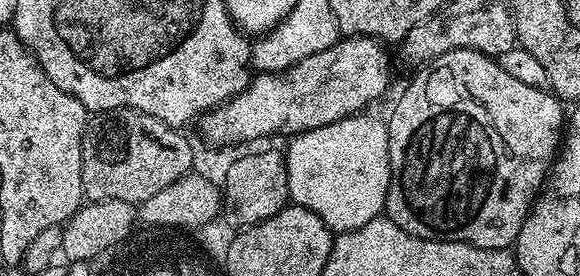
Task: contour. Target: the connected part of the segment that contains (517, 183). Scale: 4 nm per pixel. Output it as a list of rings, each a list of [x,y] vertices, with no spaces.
[[[452,49],[452,53],[444,53],[431,63],[425,64],[417,72],[418,75],[402,91],[402,96],[394,103],[394,112],[386,123],[388,133],[388,153],[390,154],[390,184],[386,194],[385,218],[392,220],[400,229],[421,239],[447,239],[457,243],[471,243],[480,249],[505,251],[513,248],[518,240],[520,229],[530,212],[535,199],[538,198],[550,168],[560,151],[564,139],[563,100],[549,90],[532,89],[532,85],[524,85],[516,77],[512,77],[498,64],[497,58],[485,55],[472,49]]]

